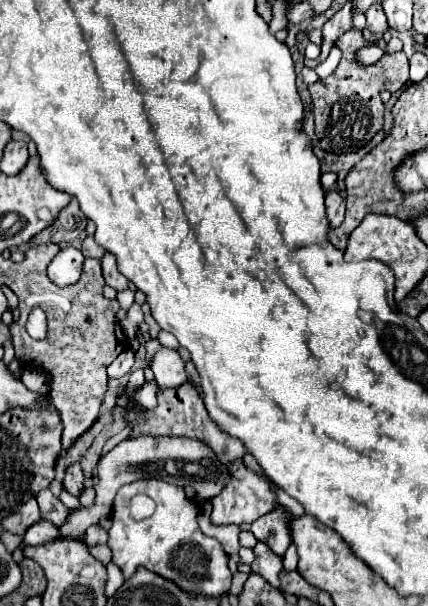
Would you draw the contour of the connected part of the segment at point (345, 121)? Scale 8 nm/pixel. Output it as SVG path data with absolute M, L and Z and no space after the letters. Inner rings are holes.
M352 28L338 38L338 48L342 50L342 60L334 74L318 80L308 90L312 94L312 114L316 122L316 136L320 148L334 154L356 152L368 144L384 124L384 104L380 100L382 90L400 90L408 82L408 58L404 52L394 52L382 56L372 66L362 66L354 60L356 50L364 46L362 32Z

